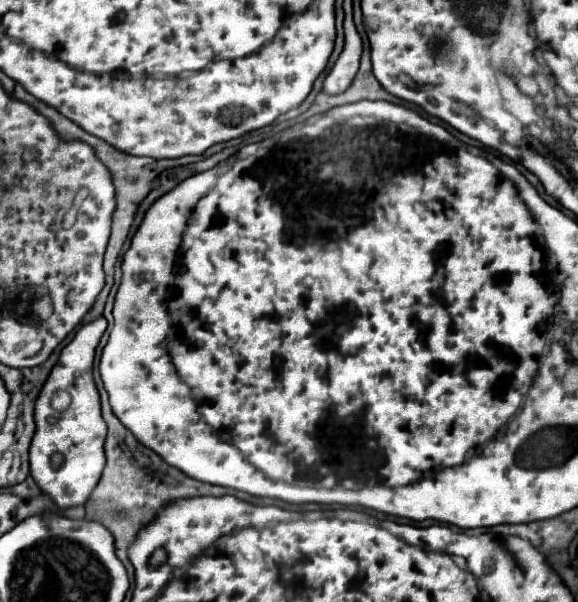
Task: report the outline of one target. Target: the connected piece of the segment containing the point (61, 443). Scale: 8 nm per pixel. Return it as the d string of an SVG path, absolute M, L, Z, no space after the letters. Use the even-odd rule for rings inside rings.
M101 315L91 323L85 323L73 341L63 347L57 365L51 369L37 401L35 401L35 437L29 447L31 477L39 489L59 507L79 507L85 505L91 491L101 479L105 467L105 435L107 425L101 417L99 393L93 383L91 367L95 357L95 347L107 329L107 319ZM55 391L67 391L71 395L71 405L65 411L55 411L51 407L51 397Z

